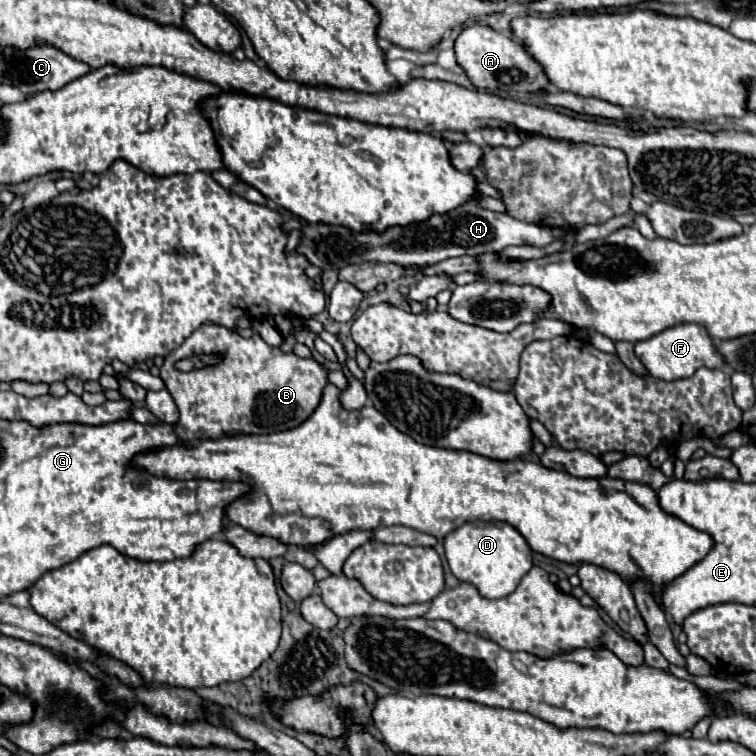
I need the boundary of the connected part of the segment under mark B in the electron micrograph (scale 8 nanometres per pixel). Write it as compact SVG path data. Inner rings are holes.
M204 323L178 349L166 355L164 365L160 367L160 377L178 405L180 419L176 425L176 435L184 443L194 443L200 439L216 439L222 433L250 435L250 433L274 433L278 429L280 431L292 429L312 415L312 411L318 407L322 399L322 389L328 383L326 369L314 359L300 359L294 353L282 353L280 347L264 343L258 333L254 333L250 339L244 339L236 331L230 331L216 323ZM206 349L218 349L222 359L216 365L206 365L186 373L174 367L174 361L186 359L194 353L206 353Z

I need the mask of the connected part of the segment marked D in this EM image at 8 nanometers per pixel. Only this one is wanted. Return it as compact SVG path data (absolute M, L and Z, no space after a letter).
M504 521L464 523L444 537L444 549L452 573L460 581L478 587L478 591L488 599L510 595L532 567L532 551L526 539Z

